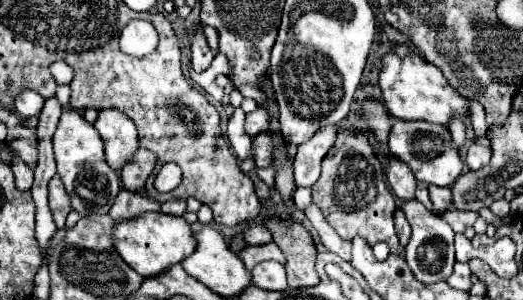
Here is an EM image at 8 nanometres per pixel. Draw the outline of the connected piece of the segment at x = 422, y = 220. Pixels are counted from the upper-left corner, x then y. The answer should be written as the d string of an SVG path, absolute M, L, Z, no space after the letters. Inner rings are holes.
M415 197L401 201L401 209L403 209L403 213L405 213L405 217L407 217L407 221L409 221L411 229L413 229L413 235L411 235L411 239L409 239L407 247L405 247L405 251L407 251L405 259L407 259L409 269L413 271L413 275L421 283L437 283L437 281L447 279L447 275L451 275L451 265L455 263L455 249L453 249L453 235L455 233L453 233L453 229L439 215L429 213ZM429 245L441 249L441 263L439 263L441 267L439 269L429 267L429 261L425 259L425 253L427 253L427 247Z

